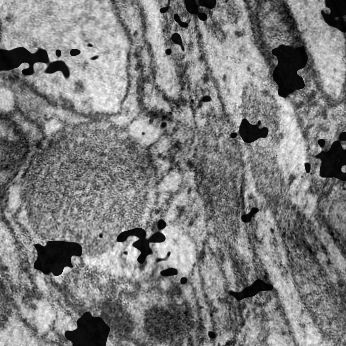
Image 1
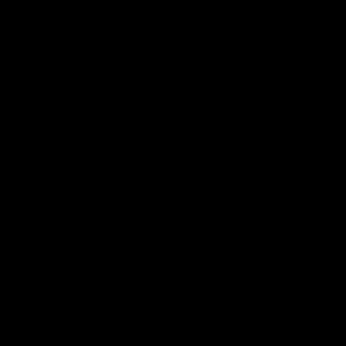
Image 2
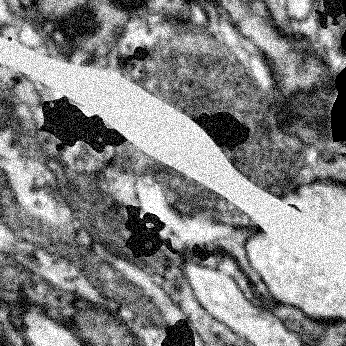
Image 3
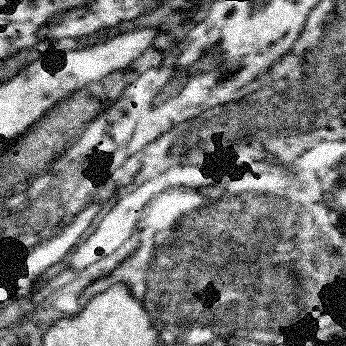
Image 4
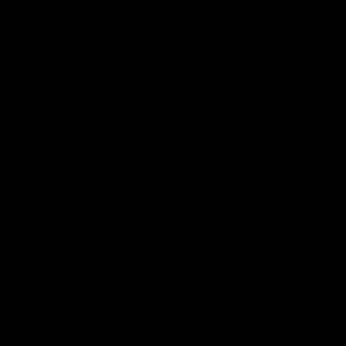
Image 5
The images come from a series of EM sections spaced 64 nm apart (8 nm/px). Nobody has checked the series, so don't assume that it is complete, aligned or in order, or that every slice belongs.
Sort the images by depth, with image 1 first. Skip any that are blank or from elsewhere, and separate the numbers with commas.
1, 3, 4

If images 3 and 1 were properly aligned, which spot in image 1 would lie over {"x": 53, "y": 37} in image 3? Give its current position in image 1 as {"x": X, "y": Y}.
{"x": 183, "y": 334}

